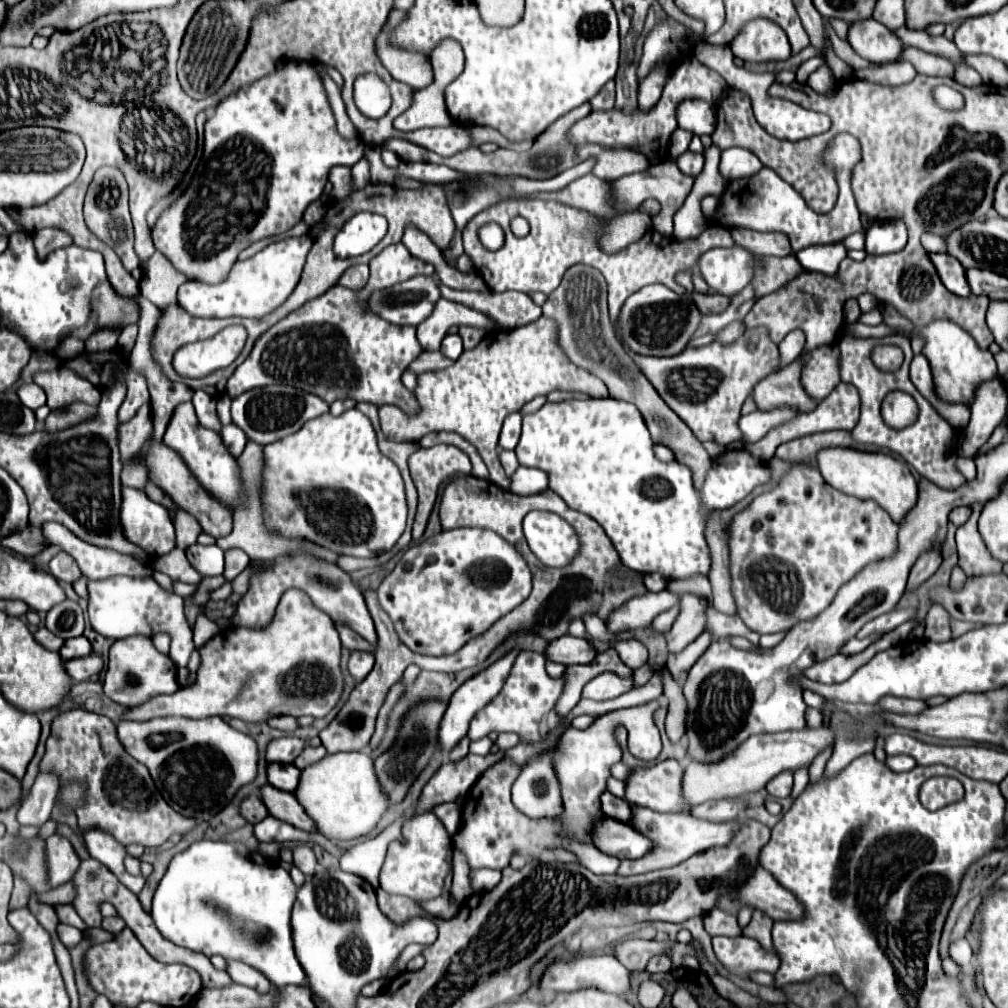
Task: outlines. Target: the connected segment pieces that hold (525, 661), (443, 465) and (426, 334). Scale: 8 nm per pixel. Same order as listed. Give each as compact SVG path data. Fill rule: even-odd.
M522 651L510 671L510 677L506 679L502 691L482 709L474 715L472 723L470 723L470 731L468 737L470 739L482 739L486 737L490 731L496 733L516 733L520 737L520 743L524 745L536 745L536 743L544 743L548 739L548 735L564 725L564 717L560 717L554 707L564 691L564 677L552 679L546 669L546 659L536 653L536 651Z
M436 445L432 449L420 449L410 457L410 473L414 479L414 485L418 489L418 511L416 511L416 519L414 519L414 529L412 529L412 537L420 539L424 529L426 529L426 521L430 517L430 511L434 507L436 501L436 489L440 487L440 483L448 477L454 475L470 475L472 465L467 455L464 455L460 449L452 447L452 445Z
M440 299L434 307L434 313L418 325L418 341L422 349L438 351L442 339L446 337L446 331L450 327L460 327L460 325L480 327L486 331L494 329L494 323L476 309L470 309L456 301Z

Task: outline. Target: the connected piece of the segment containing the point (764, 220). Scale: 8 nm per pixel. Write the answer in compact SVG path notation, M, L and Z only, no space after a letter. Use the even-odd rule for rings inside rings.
M836 137L836 141L830 145L828 151L836 151L836 179L840 187L840 195L836 201L836 207L826 213L814 213L802 195L784 179L780 179L772 169L762 167L756 175L752 177L742 177L734 179L728 183L724 195L720 197L720 203L716 207L716 213L712 215L712 223L720 225L724 229L732 227L746 227L754 231L782 231L790 237L792 251L802 251L804 247L810 245L828 245L828 243L838 243L844 241L850 233L862 231L860 223L860 211L856 207L856 201L852 197L852 187L850 187L850 173L852 167L860 159L860 147L854 137Z

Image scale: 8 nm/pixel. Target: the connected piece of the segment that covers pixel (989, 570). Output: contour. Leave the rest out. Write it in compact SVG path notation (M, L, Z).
M980 503L973 504L970 518L956 531L958 565L964 569L966 577L994 575L1002 571L1002 563L990 555L986 543L978 533L977 524L982 508Z

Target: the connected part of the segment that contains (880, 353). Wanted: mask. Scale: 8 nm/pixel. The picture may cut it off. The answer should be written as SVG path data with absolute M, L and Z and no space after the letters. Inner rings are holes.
M882 345L882 347L876 347L872 351L872 361L882 371L896 371L896 369L900 369L902 359L904 359L902 351L898 347L894 347L894 345Z

